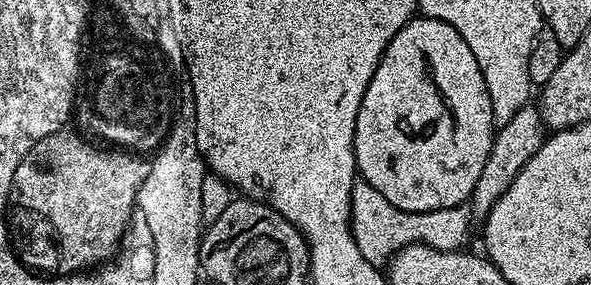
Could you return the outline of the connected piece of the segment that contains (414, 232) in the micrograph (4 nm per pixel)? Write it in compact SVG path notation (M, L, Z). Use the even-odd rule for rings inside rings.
M357 179L351 192L351 234L361 255L370 265L383 267L407 245L429 245L433 249L458 250L473 222L470 208L436 209L434 213L406 213L389 203L368 181Z

